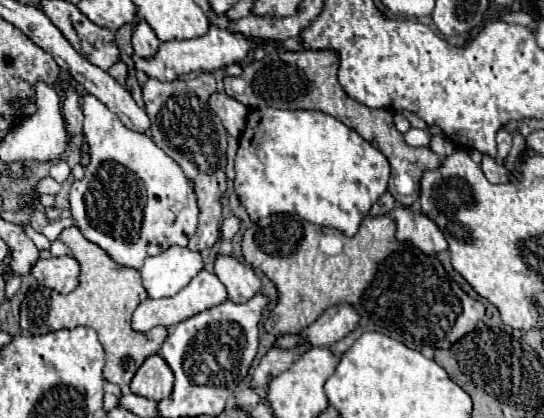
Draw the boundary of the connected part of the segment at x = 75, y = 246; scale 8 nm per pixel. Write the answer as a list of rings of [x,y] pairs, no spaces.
[[[75,225],[63,229],[59,239],[69,247],[71,255],[81,265],[81,283],[69,295],[61,295],[41,285],[29,289],[21,305],[21,329],[33,335],[43,335],[55,329],[73,329],[77,325],[93,327],[105,349],[105,379],[109,383],[129,385],[141,363],[159,353],[161,343],[167,337],[167,329],[157,326],[146,333],[131,329],[131,313],[141,301],[147,299],[139,271],[117,265],[99,245],[87,241]]]

